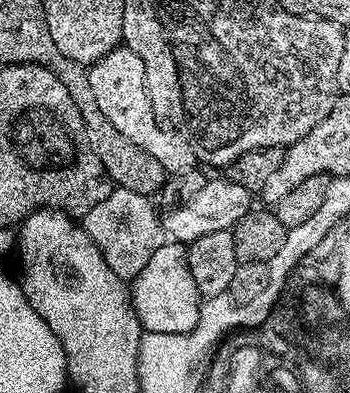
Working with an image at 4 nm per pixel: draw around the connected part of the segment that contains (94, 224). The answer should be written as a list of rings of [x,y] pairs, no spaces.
[[[115,187],[105,201],[97,201],[83,217],[87,235],[105,257],[109,269],[124,281],[134,281],[148,264],[149,257],[165,242],[163,220],[160,212],[155,212],[156,204],[151,202],[148,196],[133,193],[133,189]]]

